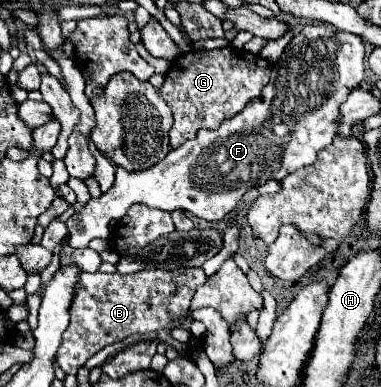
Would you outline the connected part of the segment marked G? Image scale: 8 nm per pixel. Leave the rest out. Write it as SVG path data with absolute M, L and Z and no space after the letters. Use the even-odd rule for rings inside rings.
M232 46L220 50L190 50L180 54L164 76L164 84L158 94L168 102L174 124L170 130L170 146L178 148L186 140L194 138L202 128L218 128L226 118L236 116L244 106L256 98L262 86L270 80L272 64L256 54L236 50Z

